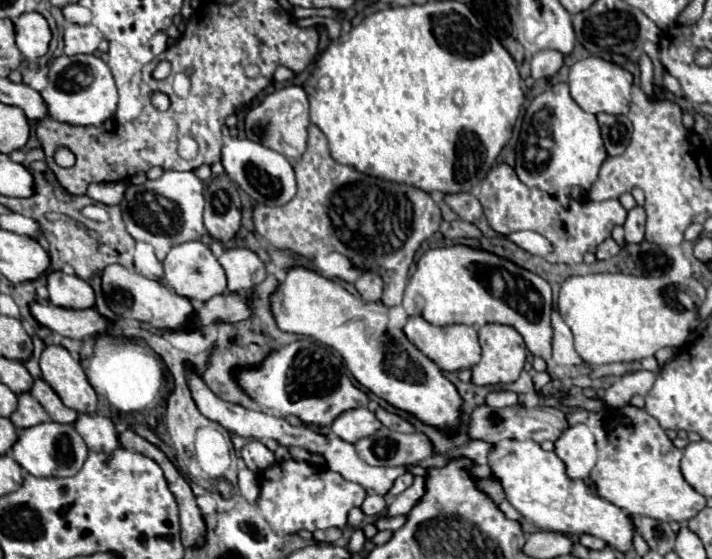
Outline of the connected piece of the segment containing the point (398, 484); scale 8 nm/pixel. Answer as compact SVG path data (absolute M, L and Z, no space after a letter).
M406 472L406 474L402 474L400 478L396 478L396 482L392 484L392 490L386 494L386 498L388 498L388 500L392 500L392 498L396 498L400 492L404 492L404 490L412 484L412 478L414 478L414 476L412 476L412 474L408 474L408 472Z

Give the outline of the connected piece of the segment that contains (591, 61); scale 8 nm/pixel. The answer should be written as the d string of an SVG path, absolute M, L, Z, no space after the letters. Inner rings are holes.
M588 56L572 64L568 72L568 86L570 86L570 96L576 100L576 104L590 114L598 114L598 112L626 114L630 108L632 74L626 72L622 66L606 62L598 56Z

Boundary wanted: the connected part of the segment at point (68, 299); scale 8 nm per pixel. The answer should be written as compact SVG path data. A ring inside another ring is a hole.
M50 272L48 274L48 292L50 302L54 306L82 310L94 306L94 290L92 286L78 278L76 274L64 274L64 272Z

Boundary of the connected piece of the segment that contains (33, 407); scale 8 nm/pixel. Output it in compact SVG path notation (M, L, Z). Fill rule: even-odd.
M24 392L24 394L18 394L18 408L10 416L10 420L16 428L28 428L40 422L48 422L50 418L46 410L40 406L40 402L36 402L36 398L32 398L30 392Z

